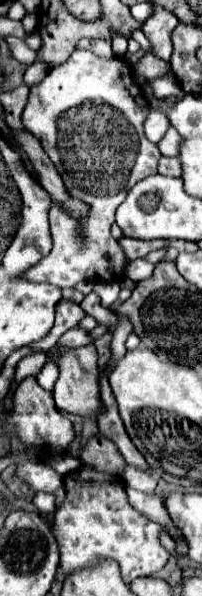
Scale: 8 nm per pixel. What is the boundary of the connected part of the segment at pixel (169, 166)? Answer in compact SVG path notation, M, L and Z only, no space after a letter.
M163 157L163 159L159 161L159 173L161 173L161 175L179 177L179 159L177 159L177 157L173 157L173 159Z

